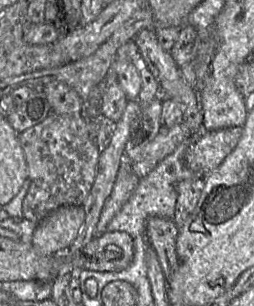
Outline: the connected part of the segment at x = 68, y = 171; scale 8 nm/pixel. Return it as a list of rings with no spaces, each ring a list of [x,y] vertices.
[[[51,114],[44,121],[19,133],[30,180],[22,203],[26,219],[38,224],[53,210],[66,205],[82,206],[95,179],[100,150],[82,114]]]

